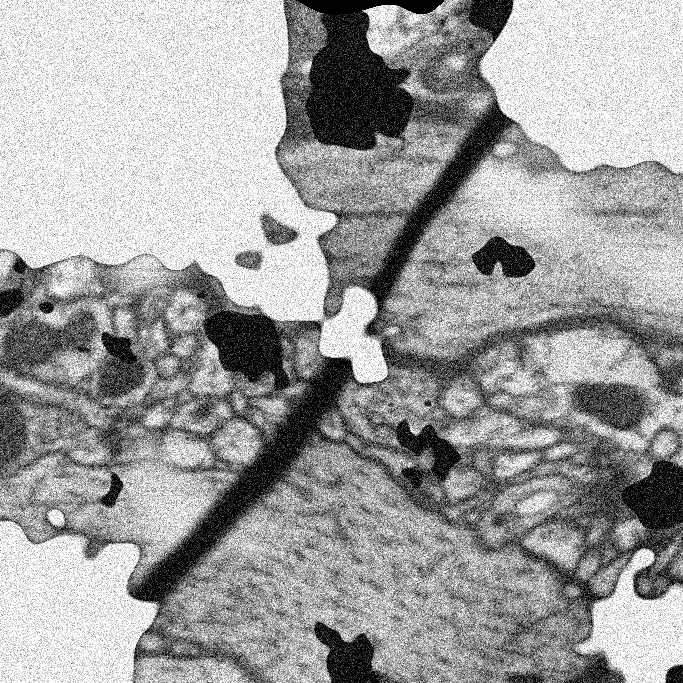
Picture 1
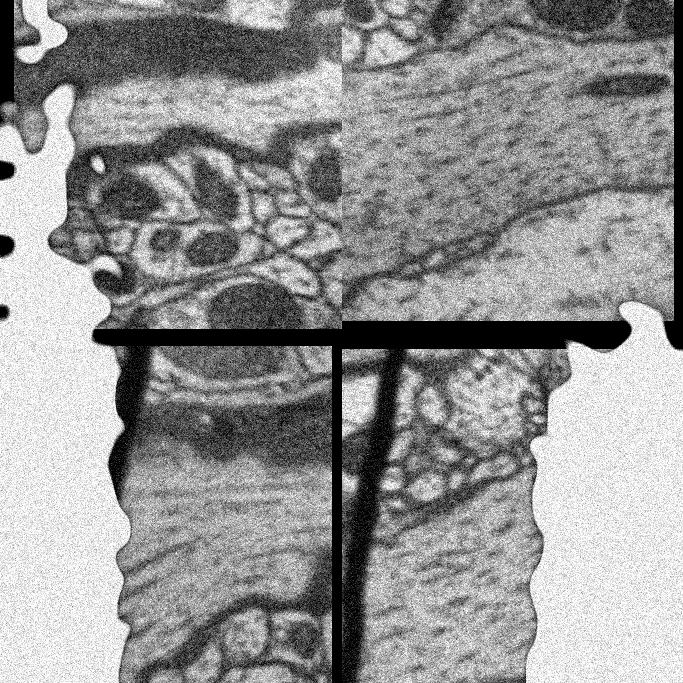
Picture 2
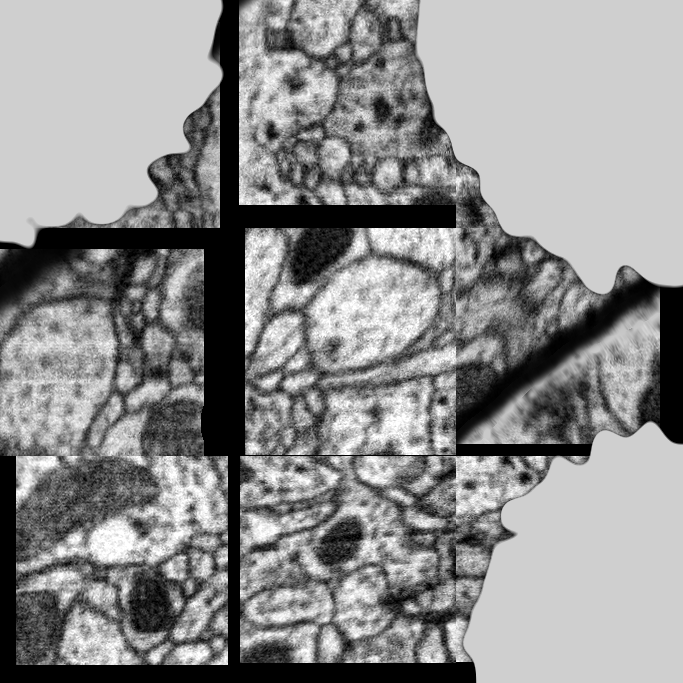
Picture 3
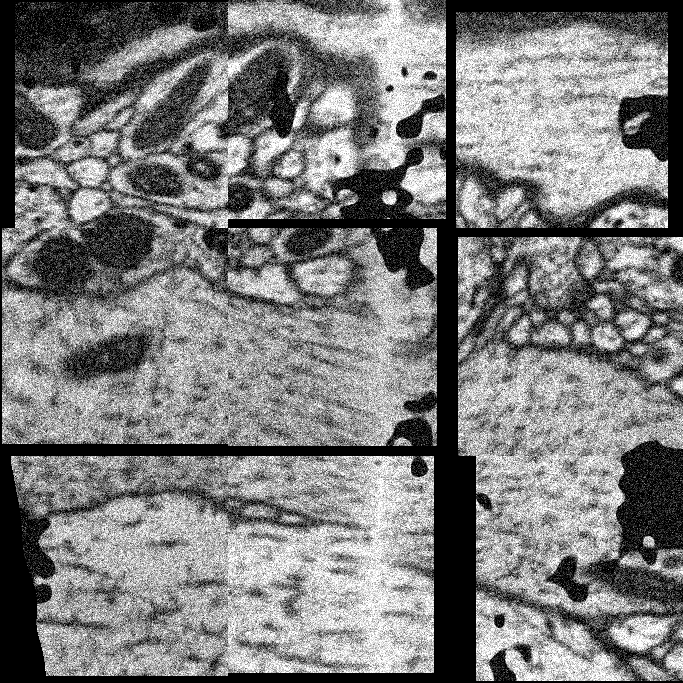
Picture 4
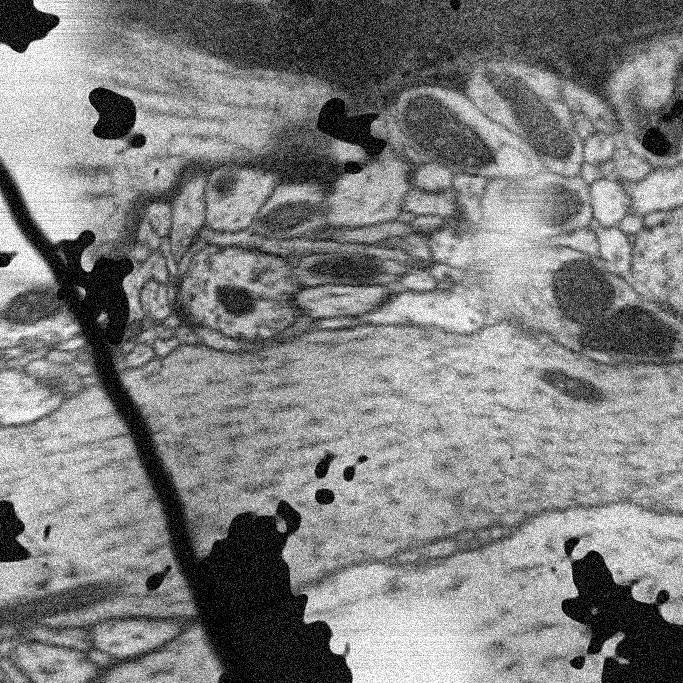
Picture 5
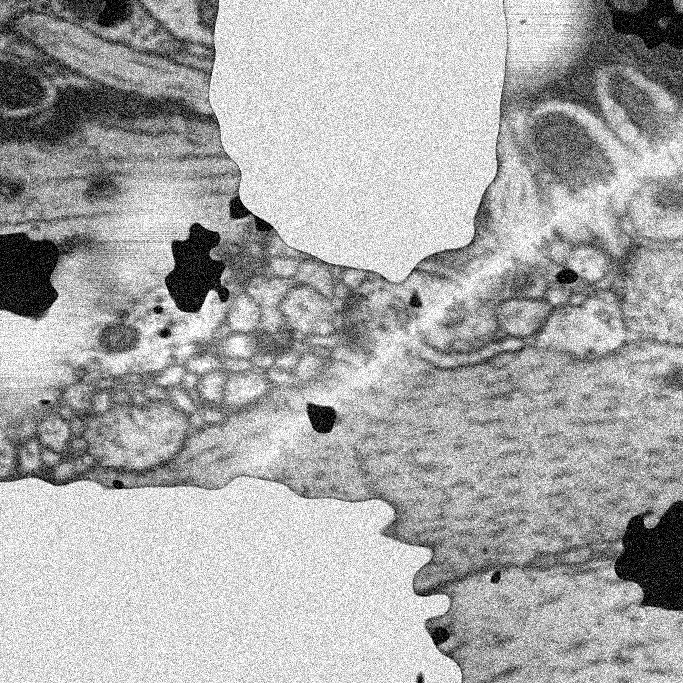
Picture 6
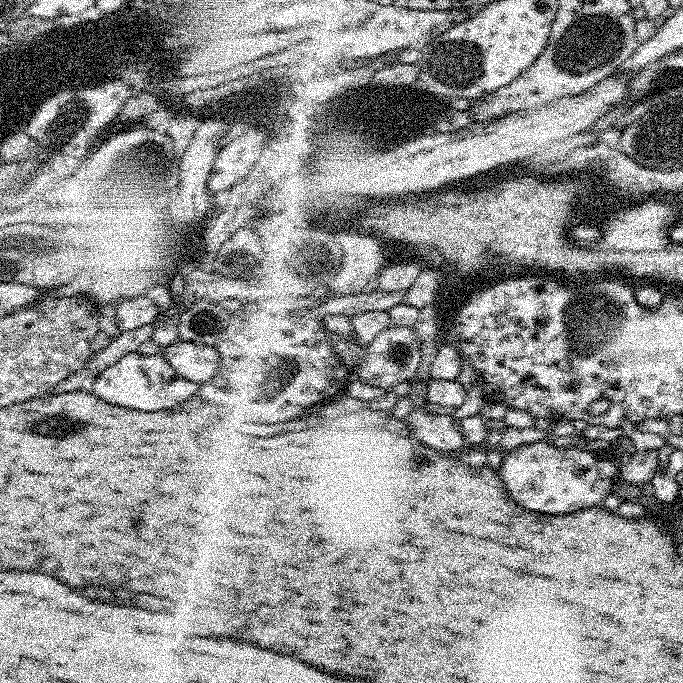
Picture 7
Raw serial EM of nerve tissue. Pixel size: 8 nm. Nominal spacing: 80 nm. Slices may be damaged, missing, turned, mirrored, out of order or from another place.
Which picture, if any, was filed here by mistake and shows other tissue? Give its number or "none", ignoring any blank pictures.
3

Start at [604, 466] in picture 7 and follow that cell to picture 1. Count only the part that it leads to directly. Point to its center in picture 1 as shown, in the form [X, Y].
[559, 542]

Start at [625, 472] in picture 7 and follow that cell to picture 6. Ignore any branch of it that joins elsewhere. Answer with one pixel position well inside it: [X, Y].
[55, 434]

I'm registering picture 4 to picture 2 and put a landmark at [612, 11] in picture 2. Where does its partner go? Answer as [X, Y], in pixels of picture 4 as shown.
[93, 250]

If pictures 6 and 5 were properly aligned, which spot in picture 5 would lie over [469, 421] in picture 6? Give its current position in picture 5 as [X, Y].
[297, 403]

